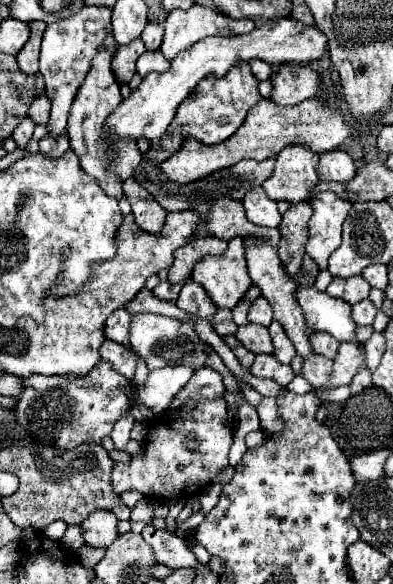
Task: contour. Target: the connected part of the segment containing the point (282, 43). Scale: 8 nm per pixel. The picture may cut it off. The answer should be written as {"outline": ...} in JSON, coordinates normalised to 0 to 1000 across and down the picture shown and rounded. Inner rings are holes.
{"outline":[[[712,31],[712,34],[682,34],[667,48],[646,48],[631,58],[616,62],[534,62],[524,68],[509,68],[468,92],[448,96],[438,103],[438,116],[412,127],[377,127],[356,151],[336,158],[331,168],[310,171],[305,182],[275,199],[270,223],[285,226],[300,240],[377,240],[382,247],[407,247],[412,233],[422,229],[453,178],[494,154],[494,147],[524,134],[529,127],[570,130],[595,110],[631,106],[641,99],[662,99],[682,110],[733,110],[733,106],[799,106],[819,103],[830,92],[830,62],[799,48],[779,45],[748,31]]]}

